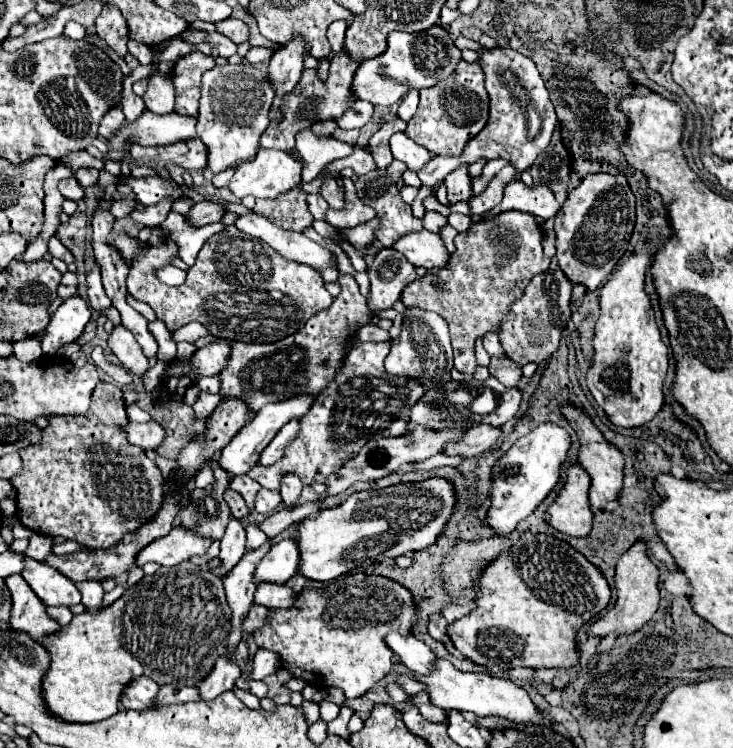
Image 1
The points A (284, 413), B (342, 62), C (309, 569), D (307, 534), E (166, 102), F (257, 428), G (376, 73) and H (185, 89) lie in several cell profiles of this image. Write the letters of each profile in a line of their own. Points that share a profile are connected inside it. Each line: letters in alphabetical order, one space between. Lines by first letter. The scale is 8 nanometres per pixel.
A F
B
C D
E
G
H

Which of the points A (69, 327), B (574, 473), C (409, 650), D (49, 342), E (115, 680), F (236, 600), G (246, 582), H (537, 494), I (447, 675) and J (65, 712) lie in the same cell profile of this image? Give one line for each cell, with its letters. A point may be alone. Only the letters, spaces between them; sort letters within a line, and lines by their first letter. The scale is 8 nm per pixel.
A D
B
C
E J
F G
H
I

